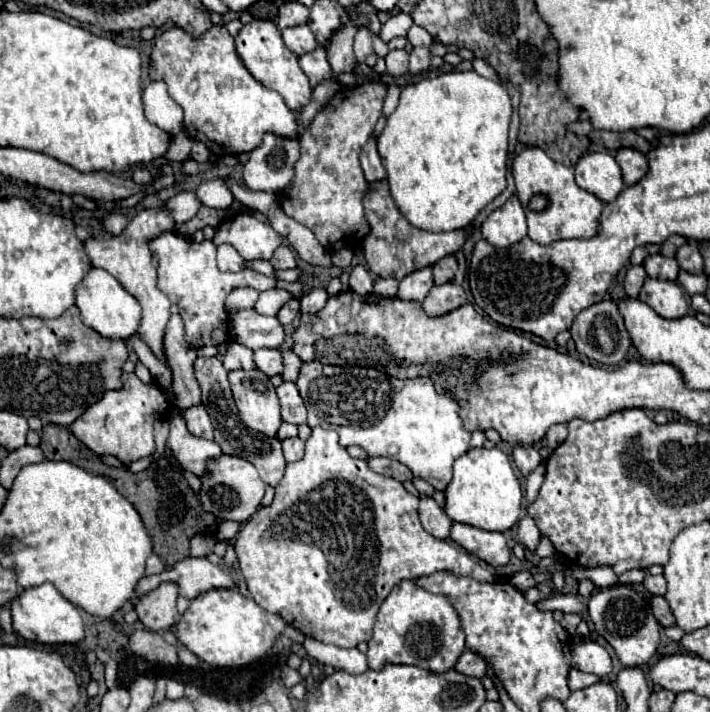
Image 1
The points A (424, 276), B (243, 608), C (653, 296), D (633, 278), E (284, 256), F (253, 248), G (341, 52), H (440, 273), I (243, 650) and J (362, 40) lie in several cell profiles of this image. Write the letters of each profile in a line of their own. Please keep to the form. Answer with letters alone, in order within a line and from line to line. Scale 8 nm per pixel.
A
B I
C
D
E
F
G
H
J

